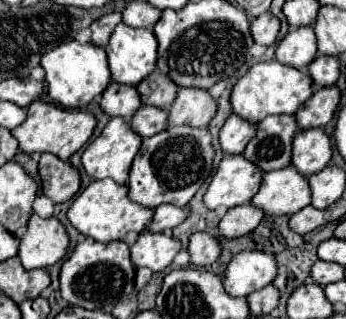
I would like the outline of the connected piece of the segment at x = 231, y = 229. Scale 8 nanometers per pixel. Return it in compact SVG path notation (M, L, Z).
M241 204L237 208L227 210L227 214L221 218L221 236L225 238L239 238L245 234L251 234L261 220L265 218L265 212L253 204Z

